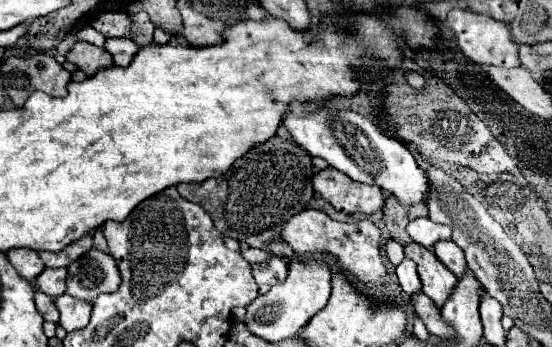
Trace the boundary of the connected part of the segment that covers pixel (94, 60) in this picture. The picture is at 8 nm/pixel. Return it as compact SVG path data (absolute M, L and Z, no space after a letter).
M76 42L66 54L66 60L76 64L86 76L94 76L96 72L106 70L110 68L110 64L114 64L106 48L96 48L86 42Z

